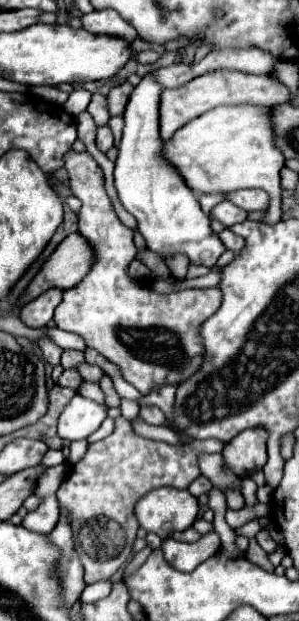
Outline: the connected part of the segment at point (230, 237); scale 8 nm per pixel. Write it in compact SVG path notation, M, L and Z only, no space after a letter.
M224 229L224 231L220 233L220 239L222 239L222 243L226 245L226 249L232 249L234 253L240 253L240 249L242 249L242 245L244 245L244 239L238 237L232 229Z

